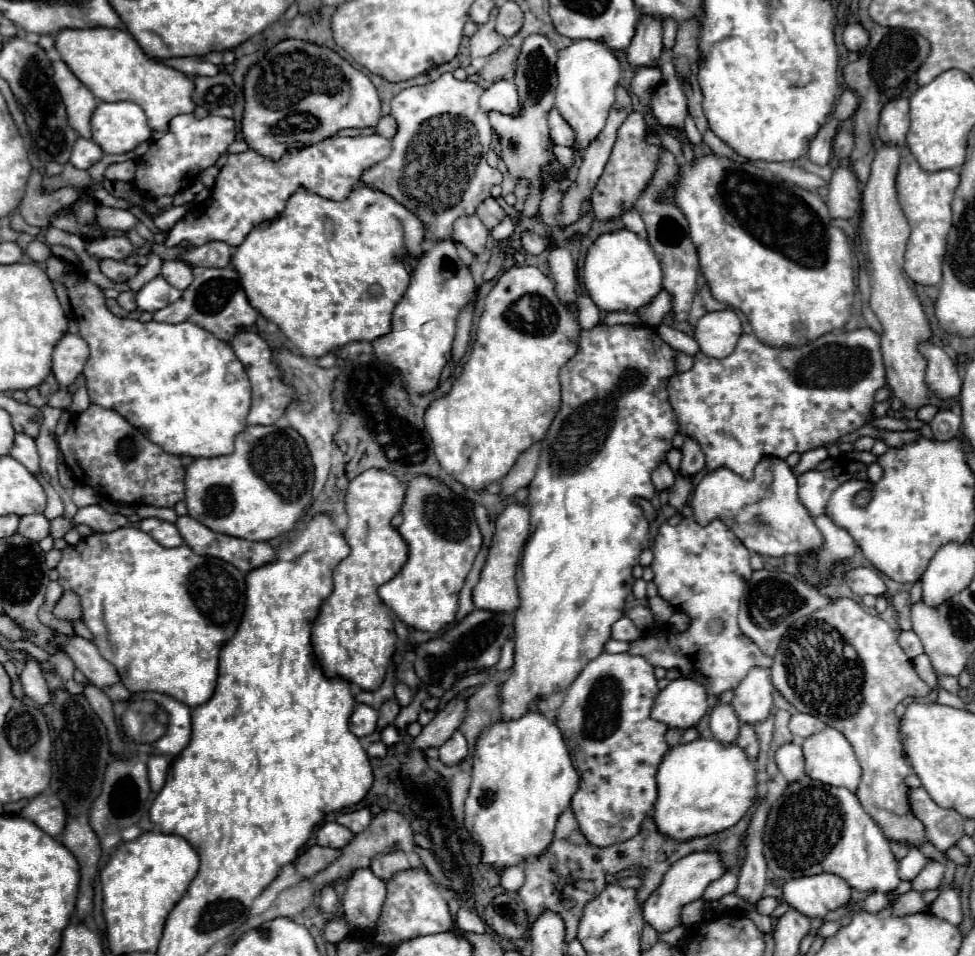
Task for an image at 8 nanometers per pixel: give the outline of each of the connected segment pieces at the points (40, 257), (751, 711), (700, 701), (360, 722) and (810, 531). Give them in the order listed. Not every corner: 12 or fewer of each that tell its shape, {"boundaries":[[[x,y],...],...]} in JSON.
{"boundaries":[[[32,241],[26,255],[44,263],[50,257],[50,247],[42,241]],[[752,667],[734,689],[742,723],[772,711],[770,669]],[[680,677],[660,691],[652,717],[694,727],[708,711],[706,687]],[[356,705],[350,731],[356,737],[374,733],[378,711]],[[764,457],[746,481],[718,467],[690,505],[748,551],[784,557],[822,545],[794,471]]]}

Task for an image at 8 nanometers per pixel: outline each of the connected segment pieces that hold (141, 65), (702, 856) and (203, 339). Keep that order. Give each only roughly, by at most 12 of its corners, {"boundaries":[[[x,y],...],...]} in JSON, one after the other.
{"boundaries":[[[64,29],[56,51],[100,101],[154,131],[196,109],[194,81],[128,31]],[[712,851],[676,861],[644,901],[644,921],[666,933],[682,907],[724,875]],[[50,257],[90,347],[92,403],[172,455],[220,457],[250,381],[188,321],[116,317]]]}

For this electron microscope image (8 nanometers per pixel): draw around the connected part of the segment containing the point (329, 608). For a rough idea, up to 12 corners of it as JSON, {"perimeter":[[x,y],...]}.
{"perimeter":[[402,481],[346,491],[350,555],[312,627],[326,677],[382,685],[396,649],[378,587],[406,563]]}

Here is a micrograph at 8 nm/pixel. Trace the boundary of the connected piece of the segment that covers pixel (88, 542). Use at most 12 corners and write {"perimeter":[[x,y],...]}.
{"perimeter":[[134,527],[66,547],[132,693],[198,707],[246,575]]}

